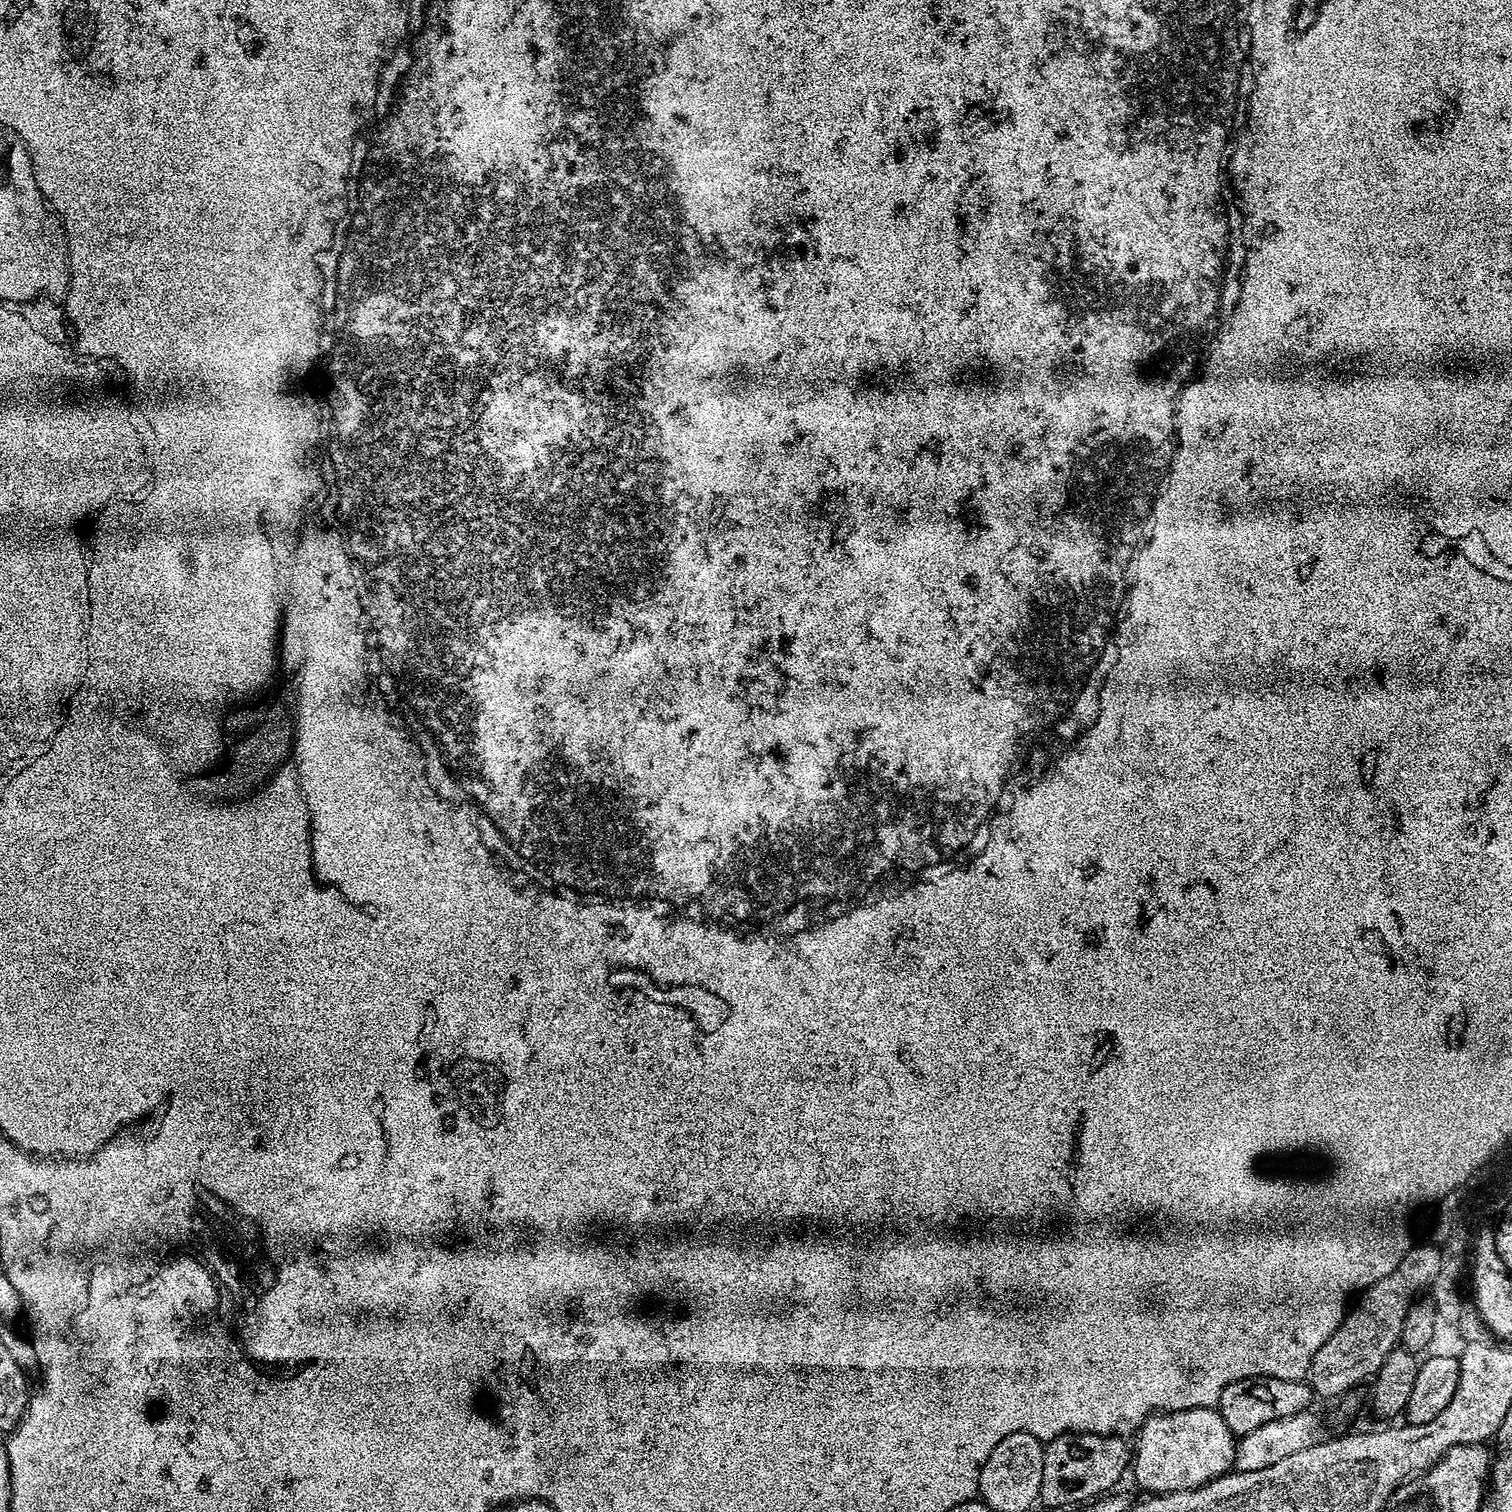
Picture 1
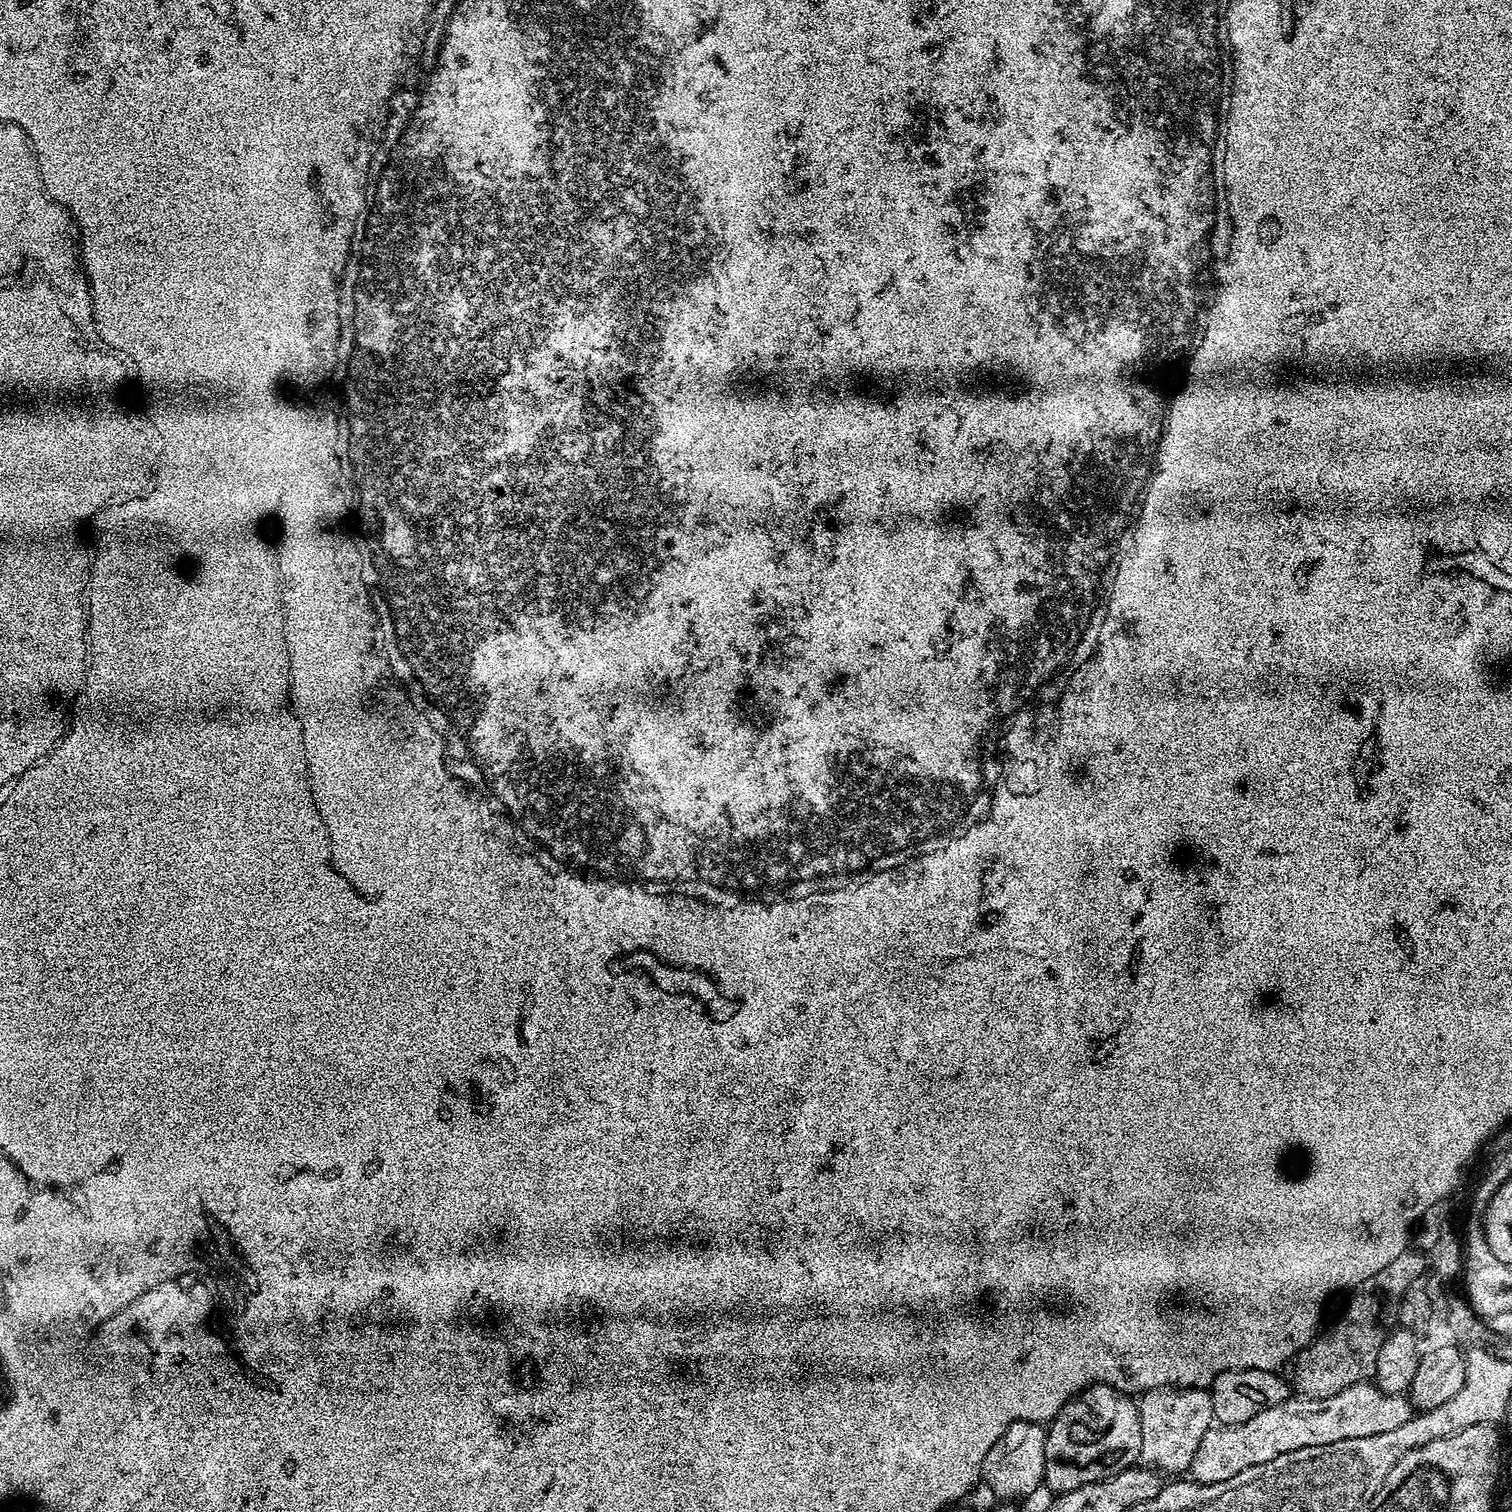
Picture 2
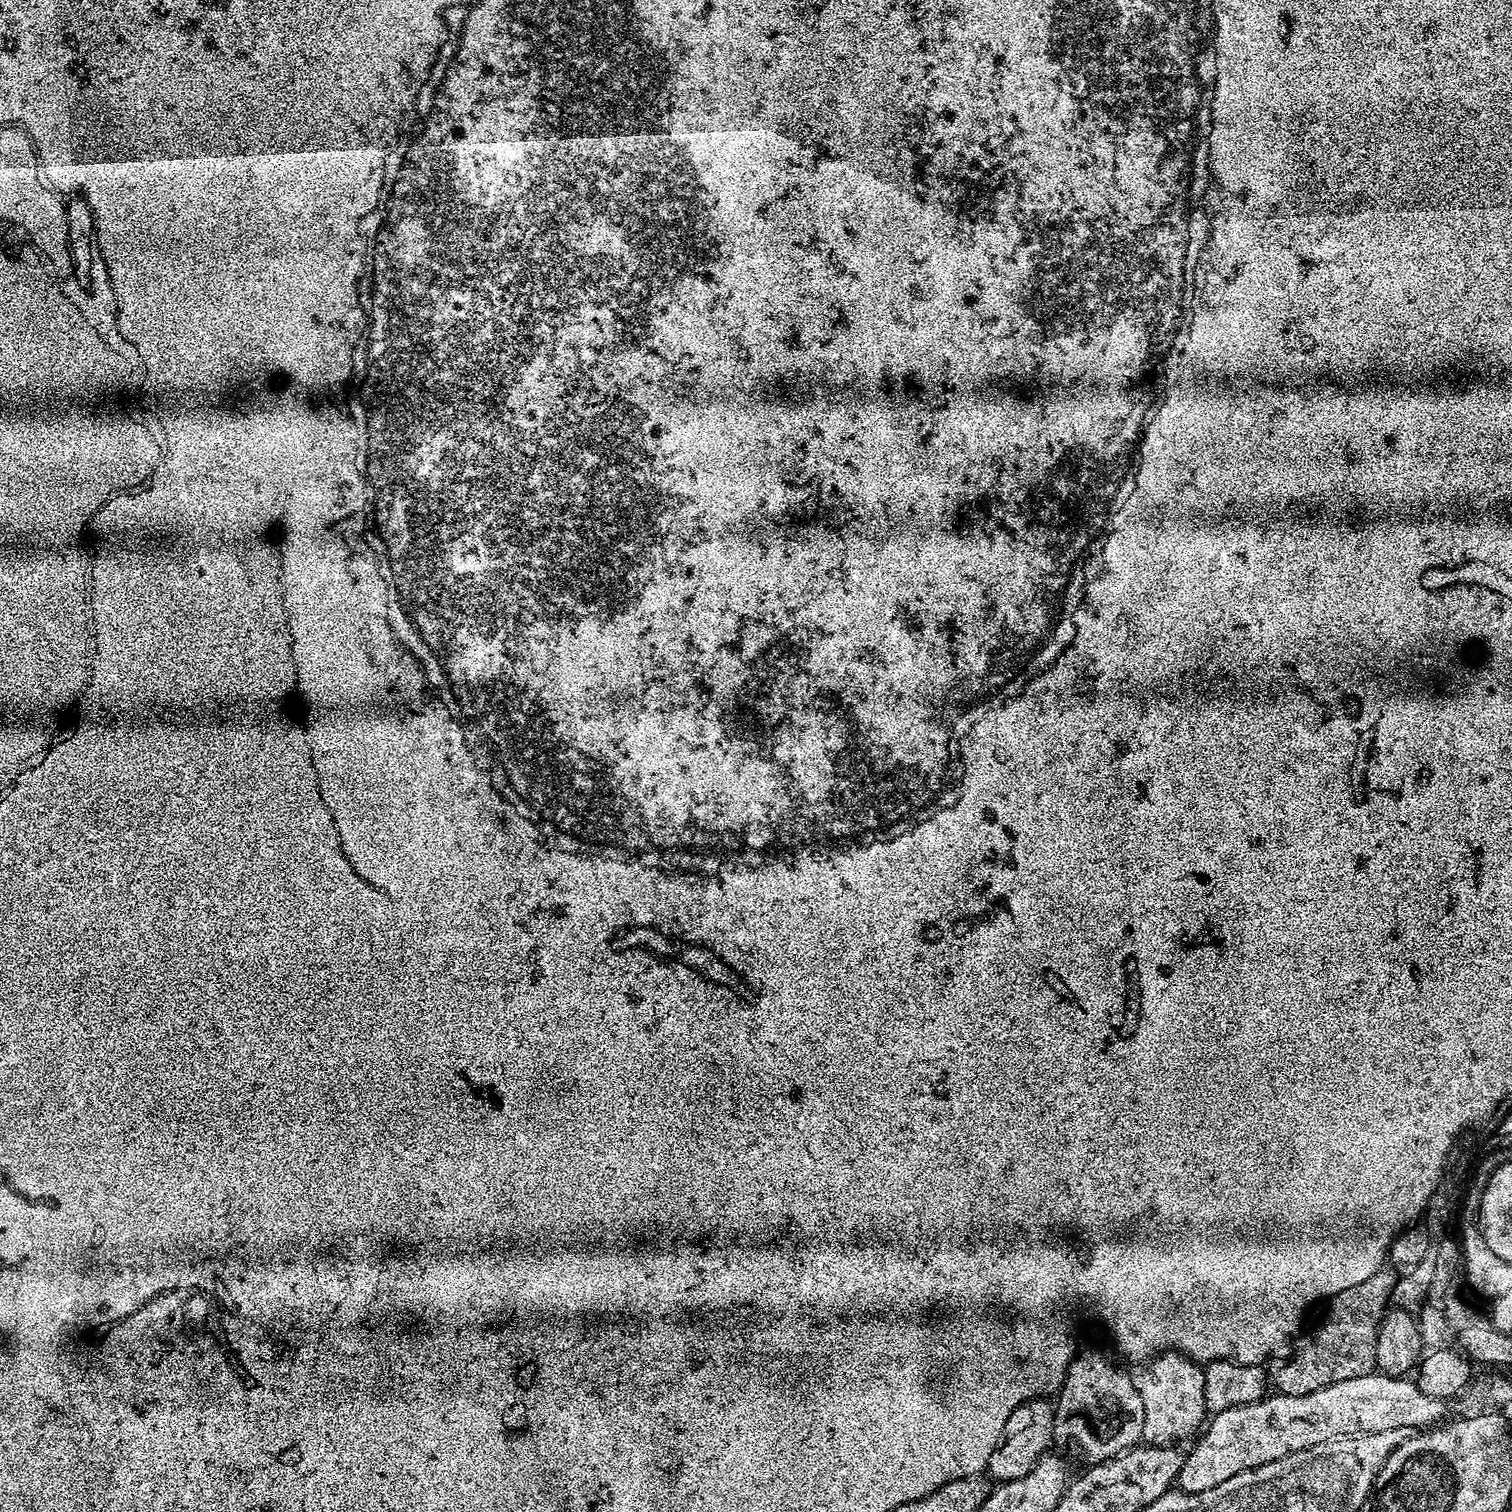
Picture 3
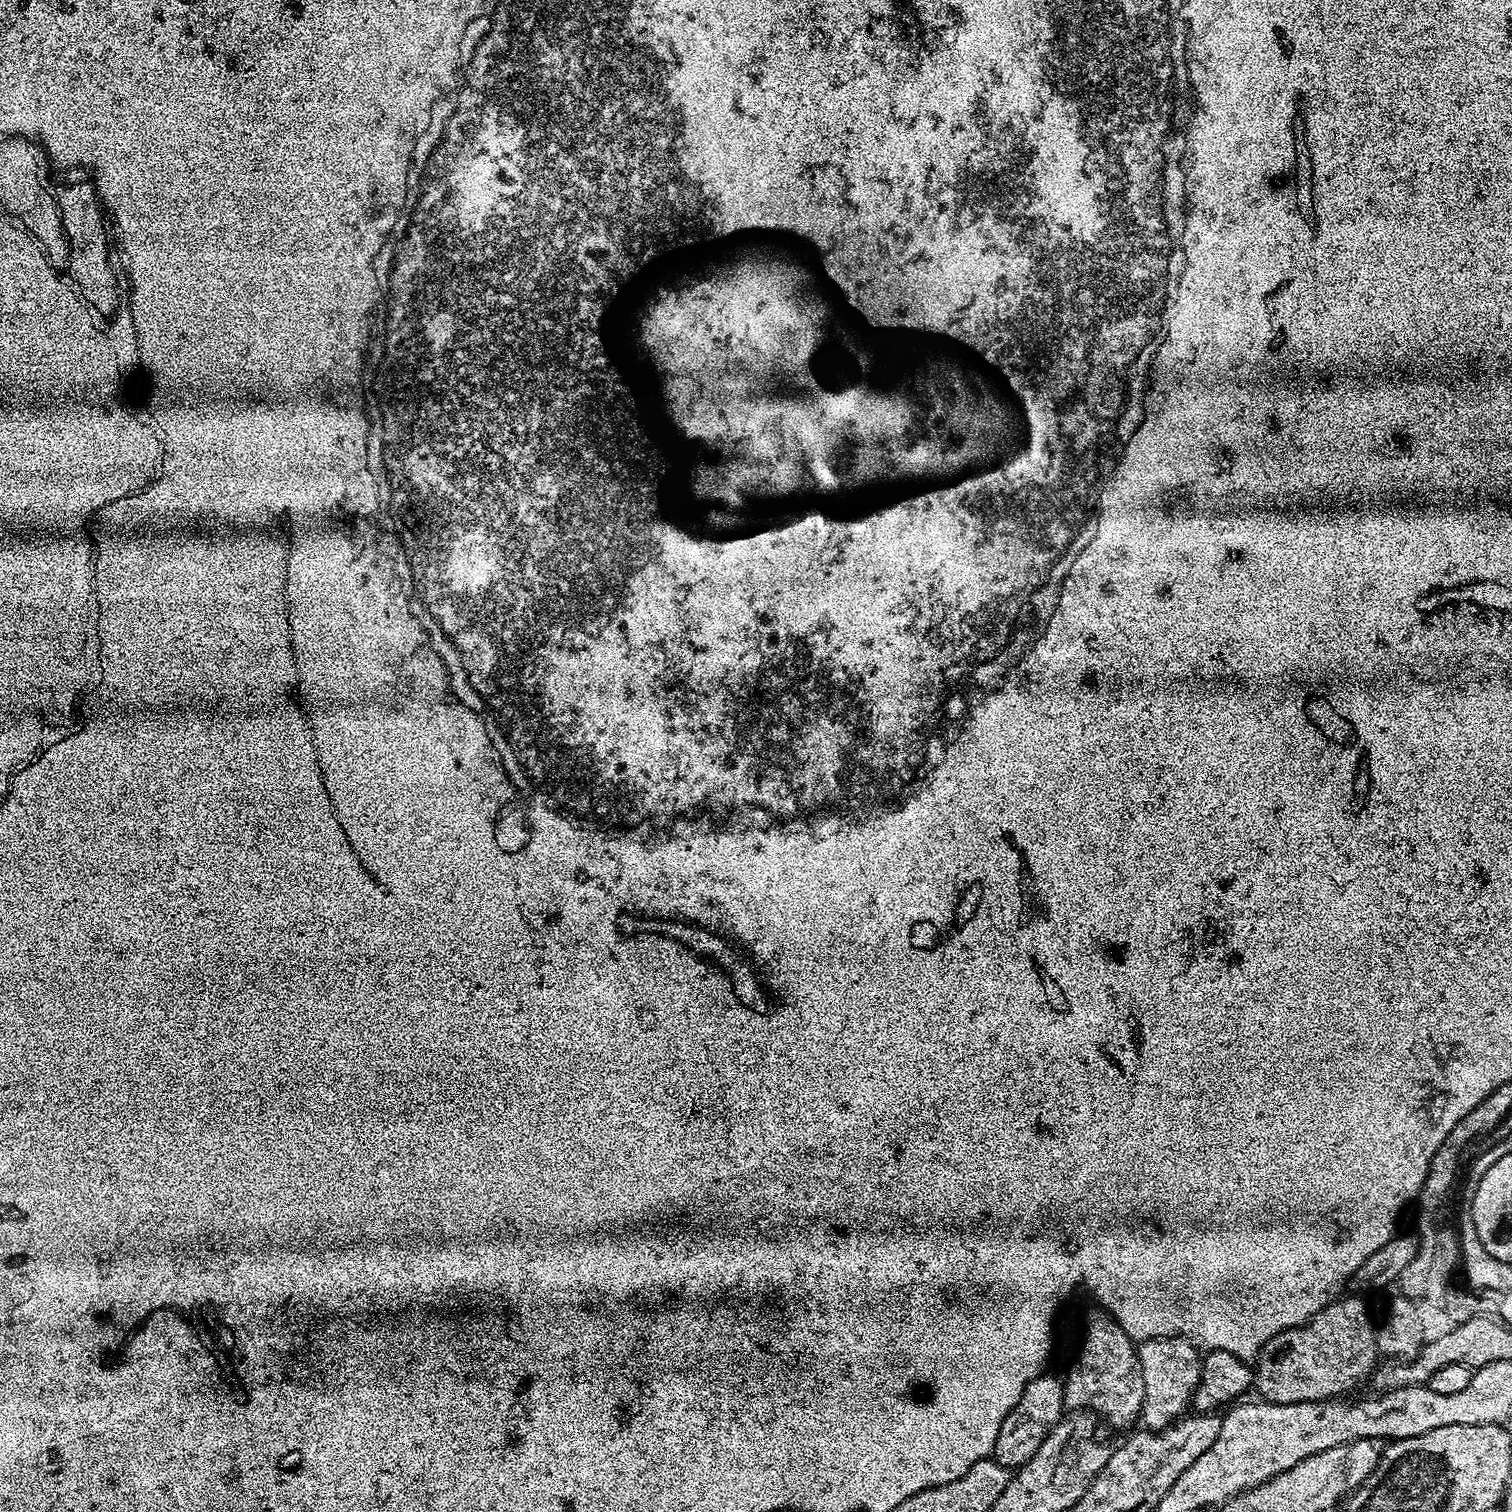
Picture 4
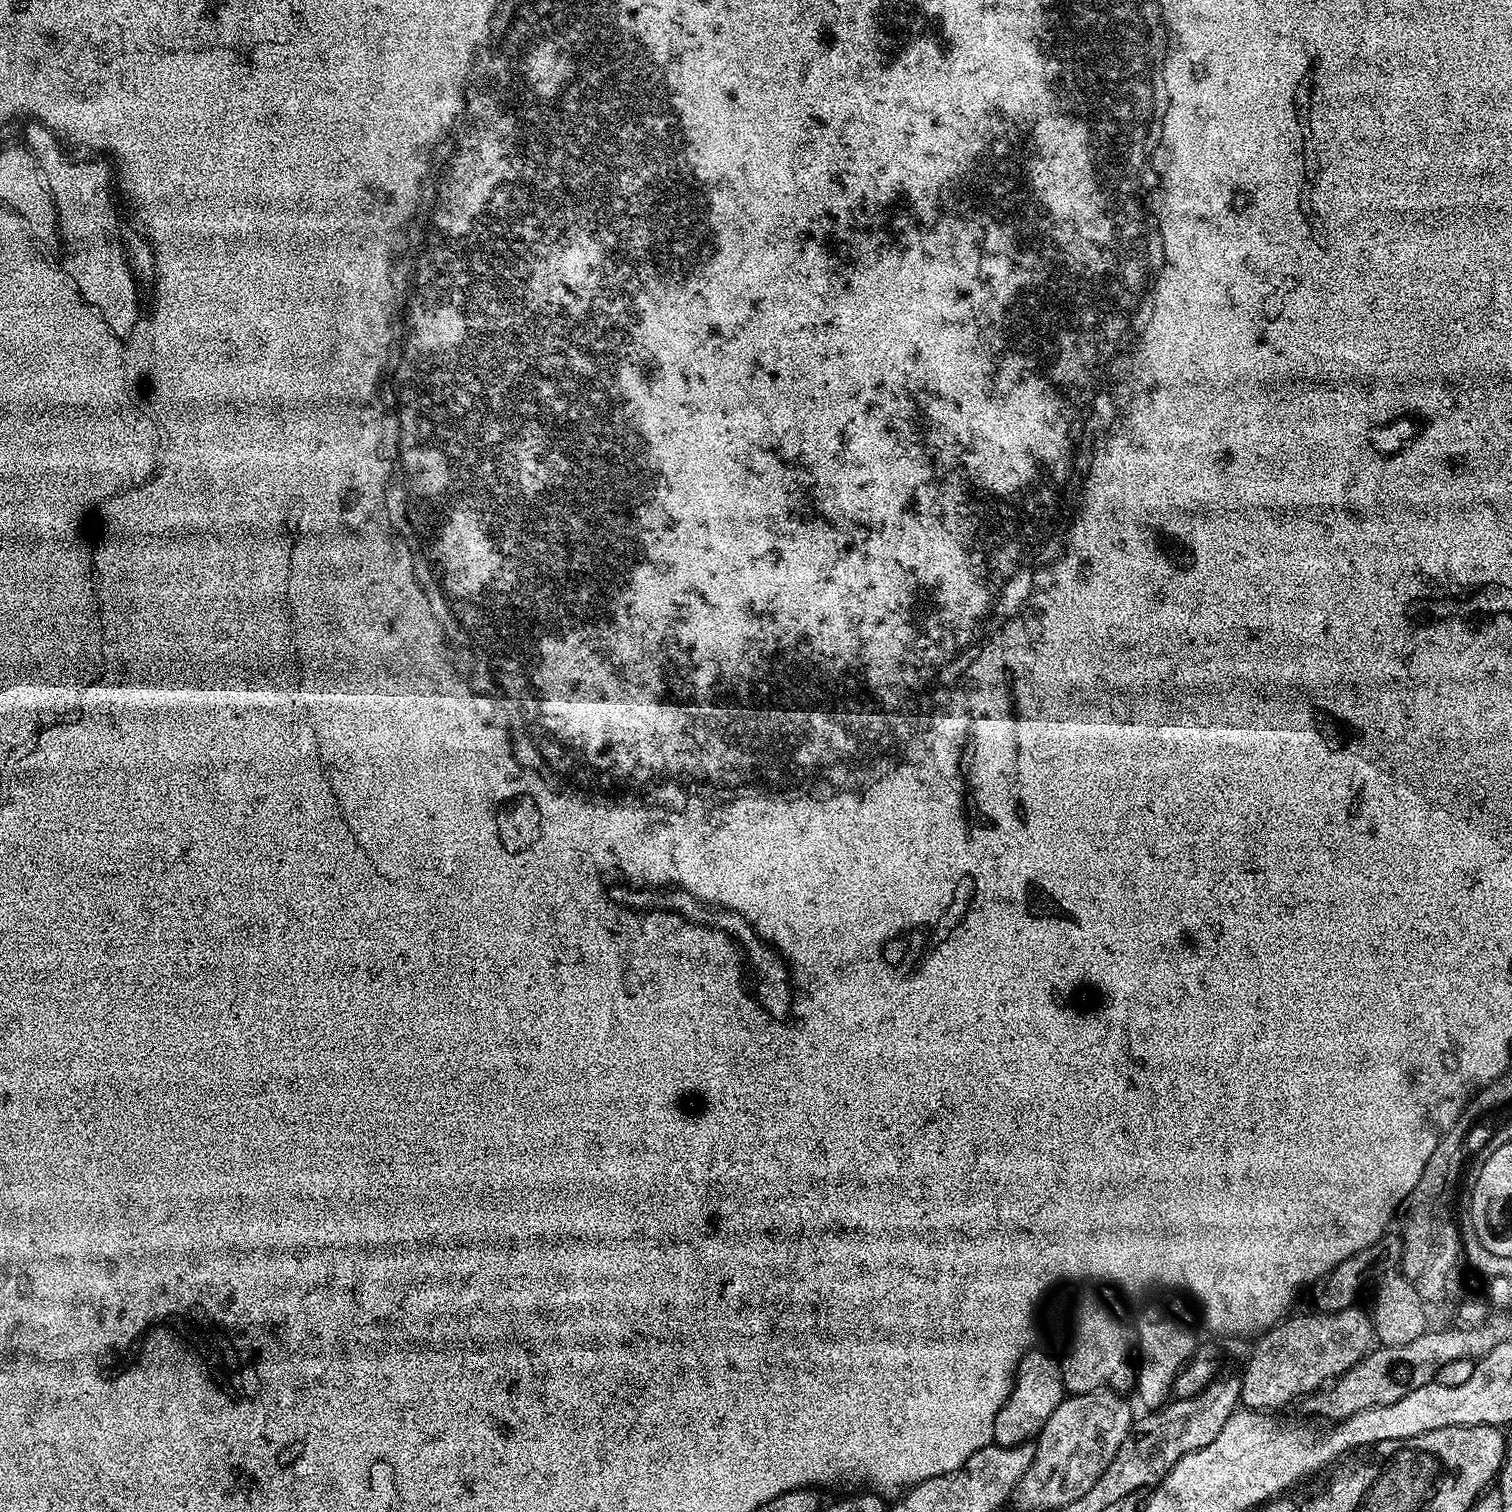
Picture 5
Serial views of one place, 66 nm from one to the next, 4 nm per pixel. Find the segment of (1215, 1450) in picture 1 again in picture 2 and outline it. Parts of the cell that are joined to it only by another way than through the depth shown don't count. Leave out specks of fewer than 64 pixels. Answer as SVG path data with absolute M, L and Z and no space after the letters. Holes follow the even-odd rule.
M1165 1386L1143 1393L1139 1397L1138 1407L1139 1425L1142 1428L1139 1461L1164 1474L1185 1473L1196 1457L1202 1438L1211 1431L1214 1424L1211 1391L1203 1388Z

